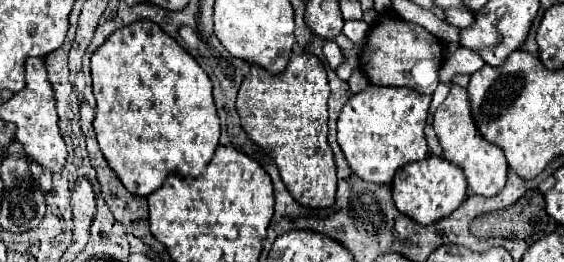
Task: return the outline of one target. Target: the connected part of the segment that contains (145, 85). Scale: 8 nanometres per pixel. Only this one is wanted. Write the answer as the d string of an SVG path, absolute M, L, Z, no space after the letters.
M137 20L131 26L113 32L91 56L91 76L97 102L93 118L95 138L111 170L131 194L149 196L161 188L171 174L197 178L203 172L219 144L219 122L211 94L211 80L195 58L161 32L155 22Z

